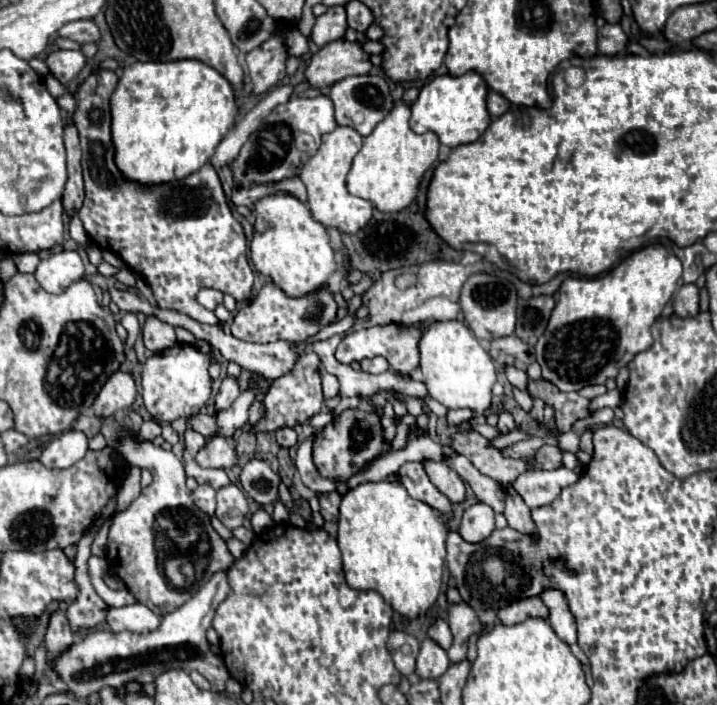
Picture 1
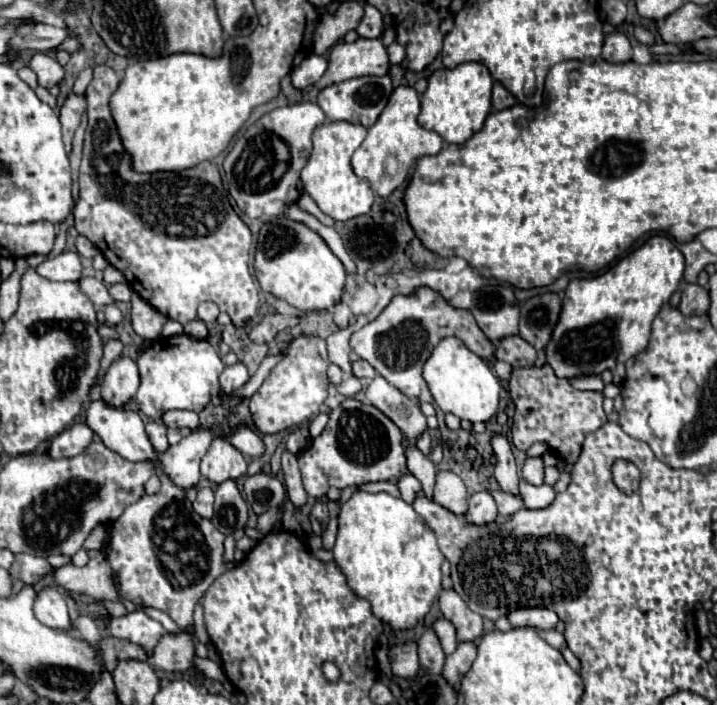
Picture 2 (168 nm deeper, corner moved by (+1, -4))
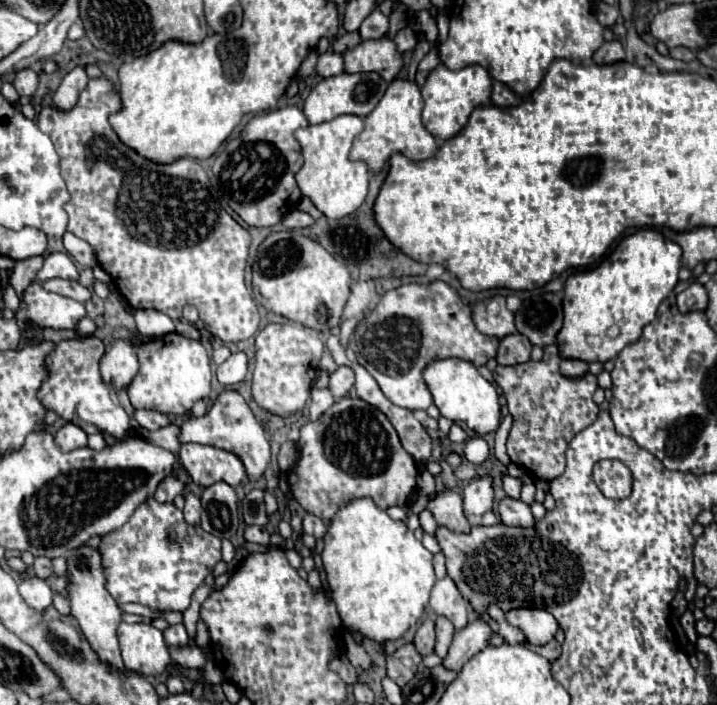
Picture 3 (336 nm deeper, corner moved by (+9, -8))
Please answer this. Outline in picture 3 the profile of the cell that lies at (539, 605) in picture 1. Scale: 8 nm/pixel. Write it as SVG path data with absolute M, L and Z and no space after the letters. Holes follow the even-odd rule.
M517 608L517 610L509 610L505 614L507 622L511 626L517 626L519 630L523 630L525 638L531 644L547 644L549 640L553 640L559 624L553 618L553 614L549 614L547 610L541 608Z

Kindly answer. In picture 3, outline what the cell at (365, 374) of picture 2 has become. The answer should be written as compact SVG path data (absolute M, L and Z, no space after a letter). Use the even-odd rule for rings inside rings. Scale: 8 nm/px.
M339 366L333 374L329 374L329 390L335 398L343 398L353 386L353 370L347 366Z

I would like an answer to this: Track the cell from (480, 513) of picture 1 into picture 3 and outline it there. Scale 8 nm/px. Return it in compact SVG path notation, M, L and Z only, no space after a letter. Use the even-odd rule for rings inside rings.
M479 476L475 480L471 480L465 486L463 492L463 506L465 506L465 514L477 514L483 516L485 512L489 512L493 508L493 478L491 476Z

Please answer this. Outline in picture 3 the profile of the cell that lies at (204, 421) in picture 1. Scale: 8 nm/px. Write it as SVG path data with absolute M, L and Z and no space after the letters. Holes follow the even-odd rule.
M135 410L133 418L137 420L137 424L145 430L157 430L157 428L163 428L165 424L171 424L169 418L161 412L155 412L155 410Z

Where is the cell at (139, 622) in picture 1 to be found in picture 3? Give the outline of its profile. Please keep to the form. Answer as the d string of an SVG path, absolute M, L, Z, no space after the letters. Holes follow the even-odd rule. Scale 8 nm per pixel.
M121 622L117 628L123 664L143 676L157 676L169 664L171 656L163 642L163 632L151 624Z

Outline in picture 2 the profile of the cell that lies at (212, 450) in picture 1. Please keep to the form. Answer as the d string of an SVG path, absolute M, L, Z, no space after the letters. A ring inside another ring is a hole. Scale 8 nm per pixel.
M217 438L209 446L209 452L201 460L201 474L211 482L235 480L247 472L245 456L235 448L227 446L227 440Z

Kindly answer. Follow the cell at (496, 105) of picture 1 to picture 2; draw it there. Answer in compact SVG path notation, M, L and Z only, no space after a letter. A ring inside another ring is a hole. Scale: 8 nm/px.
M499 82L493 84L493 110L507 110L517 104L517 98L509 94Z

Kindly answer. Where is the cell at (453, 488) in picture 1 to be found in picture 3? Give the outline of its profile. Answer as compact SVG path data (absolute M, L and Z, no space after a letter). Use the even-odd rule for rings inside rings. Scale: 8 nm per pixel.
M445 490L445 492L435 494L435 498L429 502L427 510L435 516L439 526L445 526L459 534L467 534L471 530L469 520L463 512L463 500L457 492Z

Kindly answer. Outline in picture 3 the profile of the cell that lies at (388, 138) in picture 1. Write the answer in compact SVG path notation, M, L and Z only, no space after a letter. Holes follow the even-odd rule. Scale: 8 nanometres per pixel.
M395 78L387 92L383 94L381 102L375 106L375 110L365 116L365 128L355 138L351 148L351 160L365 160L369 170L379 172L385 162L391 158L393 152L401 152L405 156L411 156L411 160L427 160L437 152L435 138L425 130L421 122L421 110L423 110L423 98L419 92L419 86L411 80L399 80Z

